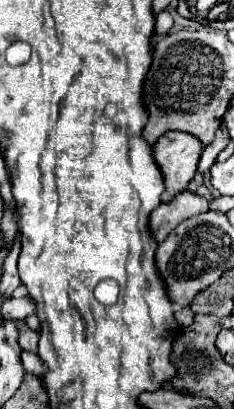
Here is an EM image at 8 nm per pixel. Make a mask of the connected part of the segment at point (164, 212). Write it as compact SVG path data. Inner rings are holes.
M189 191L175 195L169 203L161 203L149 215L149 231L153 239L161 243L181 221L207 211L207 205L209 201L205 197L199 197Z

